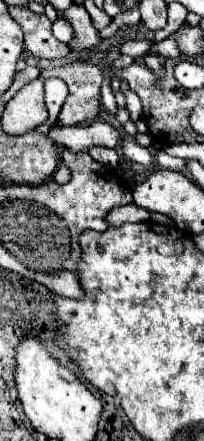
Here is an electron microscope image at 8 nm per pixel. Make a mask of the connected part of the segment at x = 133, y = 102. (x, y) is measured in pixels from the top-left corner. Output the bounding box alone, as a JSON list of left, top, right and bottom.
[125,90,141,122]

